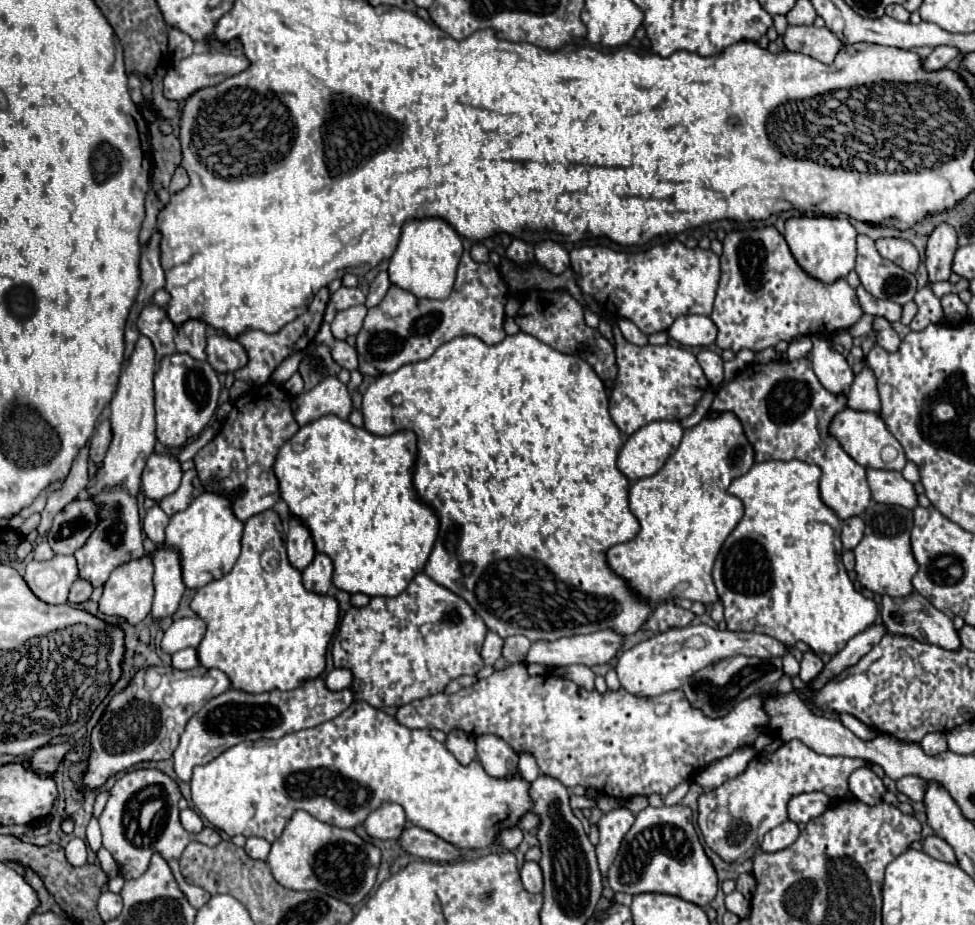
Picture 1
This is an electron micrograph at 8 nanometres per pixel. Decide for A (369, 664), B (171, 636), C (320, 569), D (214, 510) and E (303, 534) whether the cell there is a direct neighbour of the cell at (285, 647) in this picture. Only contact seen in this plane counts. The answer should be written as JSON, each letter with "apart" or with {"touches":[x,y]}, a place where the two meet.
{"A":{"touches":[336,629]},"B":{"touches":[205,631]},"C":{"touches":[310,590]},"D":{"touches":[232,566]},"E":{"touches":[287,556]}}

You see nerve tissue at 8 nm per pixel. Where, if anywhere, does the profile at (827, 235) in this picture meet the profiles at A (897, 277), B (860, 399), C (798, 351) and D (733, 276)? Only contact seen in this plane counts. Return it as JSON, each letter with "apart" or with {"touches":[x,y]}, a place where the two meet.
{"A":{"touches":[856,251]},"B":"apart","C":"apart","D":{"touches":[804,269]}}

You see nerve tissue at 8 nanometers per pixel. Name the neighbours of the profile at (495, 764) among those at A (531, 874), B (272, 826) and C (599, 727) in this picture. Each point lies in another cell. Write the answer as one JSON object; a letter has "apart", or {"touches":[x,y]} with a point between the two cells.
{"A":"apart","B":{"touches":[493,775]},"C":{"touches":[501,738]}}

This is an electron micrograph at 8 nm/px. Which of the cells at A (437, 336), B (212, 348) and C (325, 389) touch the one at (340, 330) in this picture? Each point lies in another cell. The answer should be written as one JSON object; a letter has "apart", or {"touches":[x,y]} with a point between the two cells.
{"A":{"touches":[363,321]},"B":"apart","C":"apart"}

